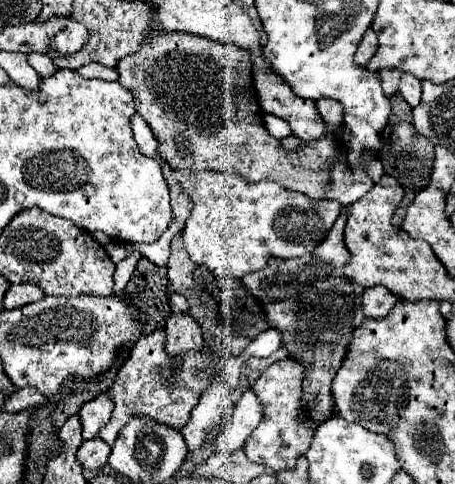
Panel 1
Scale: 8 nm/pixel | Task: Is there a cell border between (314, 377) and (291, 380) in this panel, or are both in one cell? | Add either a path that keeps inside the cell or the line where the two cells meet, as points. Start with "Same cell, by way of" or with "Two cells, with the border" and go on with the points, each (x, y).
Two cells, with the border (288, 358), (294, 359), (295, 361), (302, 363), (303, 367), (305, 368), (302, 382), (302, 400), (306, 403), (306, 406), (308, 407), (307, 411)

